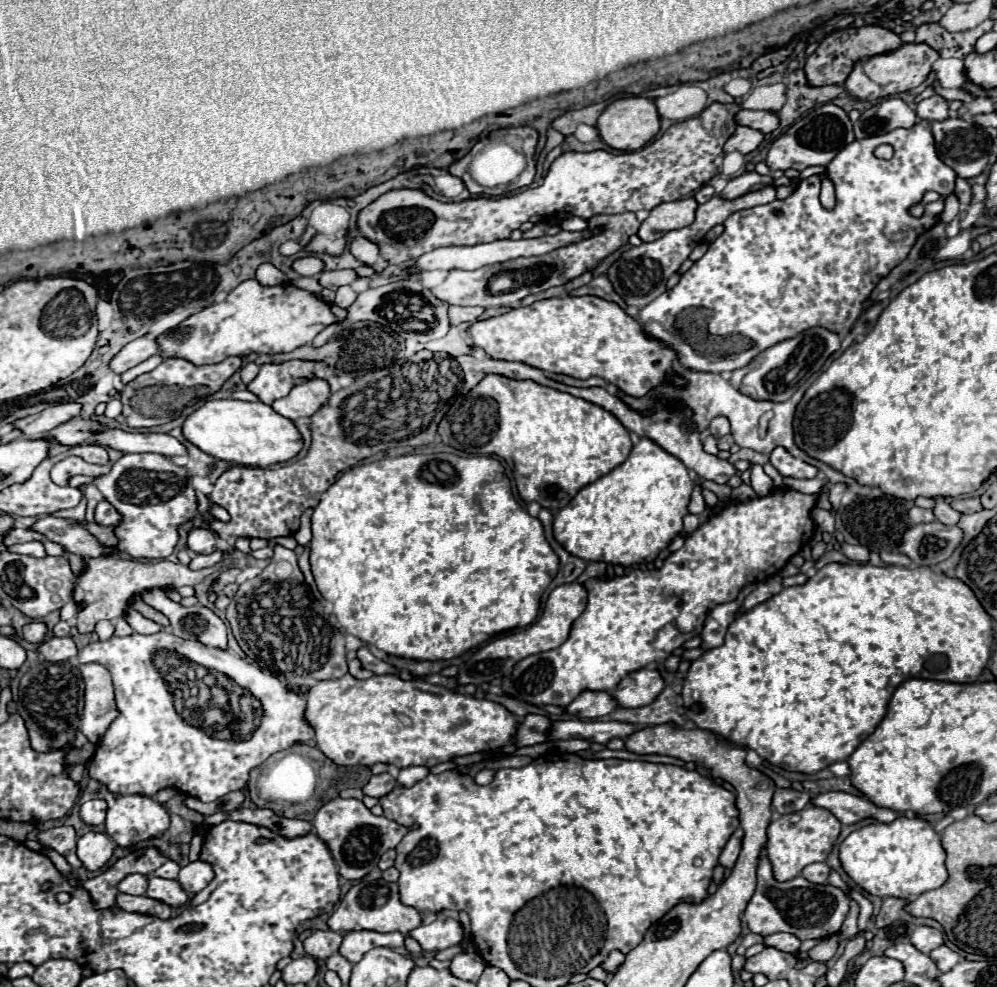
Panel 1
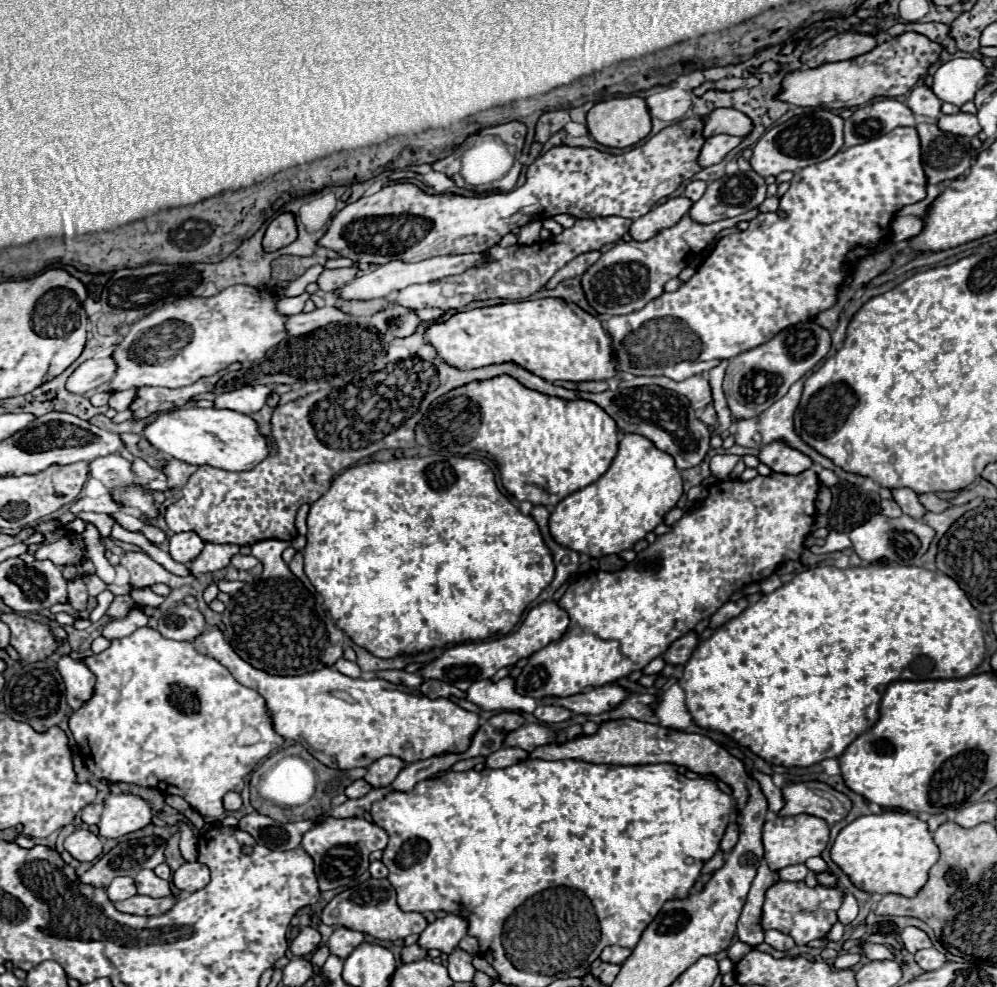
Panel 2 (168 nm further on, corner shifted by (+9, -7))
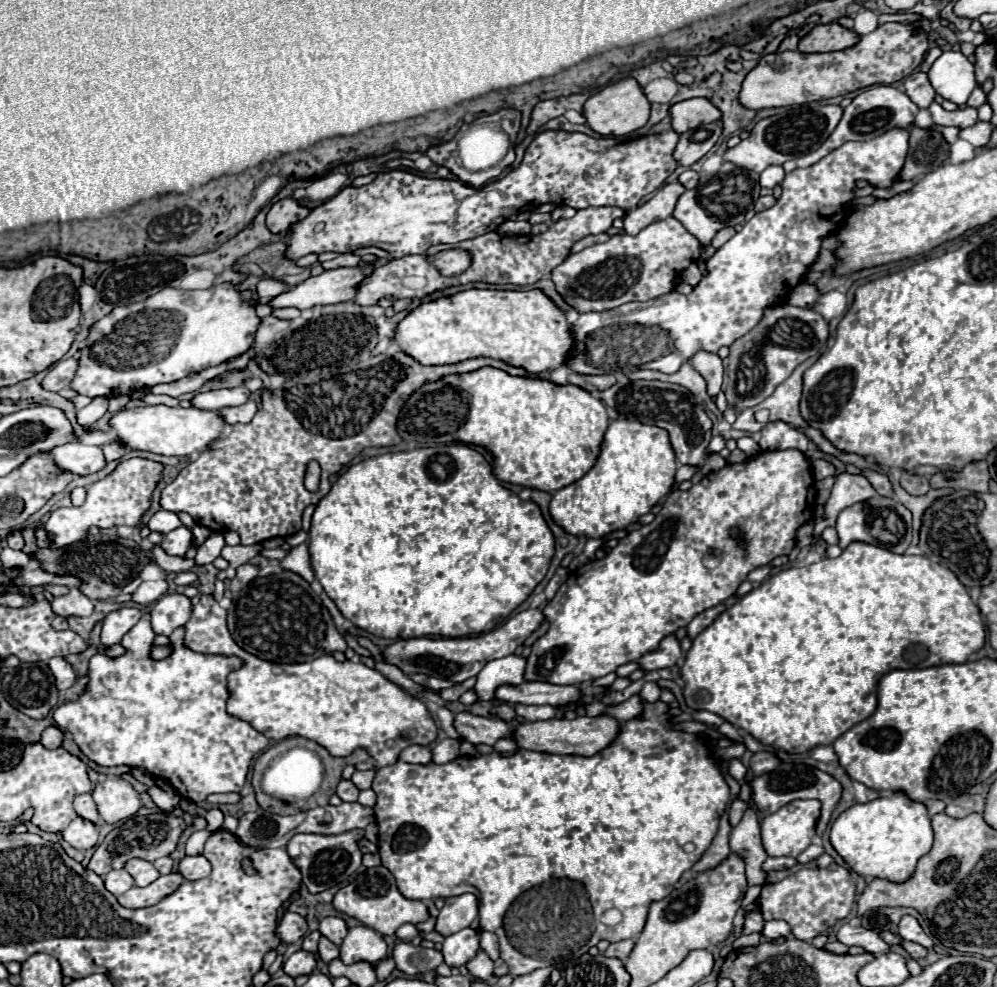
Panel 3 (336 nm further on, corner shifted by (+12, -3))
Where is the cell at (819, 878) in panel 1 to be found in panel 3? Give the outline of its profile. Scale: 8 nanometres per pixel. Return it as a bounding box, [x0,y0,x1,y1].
[764,856,798,872]

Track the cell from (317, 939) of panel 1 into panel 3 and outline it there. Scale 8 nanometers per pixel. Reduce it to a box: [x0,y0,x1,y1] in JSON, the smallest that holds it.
[276,912,308,944]

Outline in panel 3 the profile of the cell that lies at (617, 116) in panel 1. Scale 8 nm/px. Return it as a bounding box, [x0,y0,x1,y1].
[584,78,650,136]

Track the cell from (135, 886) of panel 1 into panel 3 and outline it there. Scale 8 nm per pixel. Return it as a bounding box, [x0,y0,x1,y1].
[104,868,134,896]

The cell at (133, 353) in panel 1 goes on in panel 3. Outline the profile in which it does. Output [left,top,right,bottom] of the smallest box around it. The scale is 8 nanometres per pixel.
[42,358,78,392]

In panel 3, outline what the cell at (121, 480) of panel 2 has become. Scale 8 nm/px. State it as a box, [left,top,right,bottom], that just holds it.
[50,442,106,476]

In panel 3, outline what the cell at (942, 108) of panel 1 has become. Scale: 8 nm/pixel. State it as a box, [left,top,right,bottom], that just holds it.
[904,72,936,108]

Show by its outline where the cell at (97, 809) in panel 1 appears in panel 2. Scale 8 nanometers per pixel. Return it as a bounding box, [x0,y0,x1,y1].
[81,804,101,824]

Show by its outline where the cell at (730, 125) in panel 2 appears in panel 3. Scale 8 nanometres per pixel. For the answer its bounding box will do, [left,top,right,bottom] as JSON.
[670,98,722,134]

